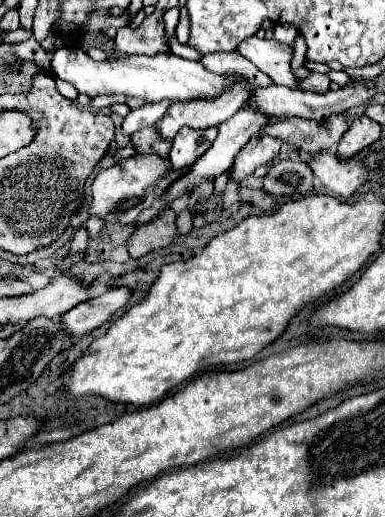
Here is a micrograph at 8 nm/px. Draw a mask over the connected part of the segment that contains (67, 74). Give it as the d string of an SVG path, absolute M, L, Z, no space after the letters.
M57 48L51 60L51 72L61 80L71 82L79 92L85 92L89 96L125 94L125 96L137 96L149 102L157 102L165 98L173 102L213 98L213 96L219 96L223 88L229 86L237 78L231 74L213 74L205 70L199 62L185 60L175 54L117 56L107 62L95 62L79 48Z

